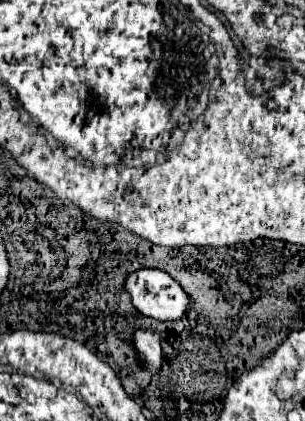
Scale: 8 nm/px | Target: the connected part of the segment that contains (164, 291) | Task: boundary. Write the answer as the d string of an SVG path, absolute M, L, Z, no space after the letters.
M141 268L129 274L125 290L141 314L157 320L177 320L189 304L183 288L167 272L157 268Z

